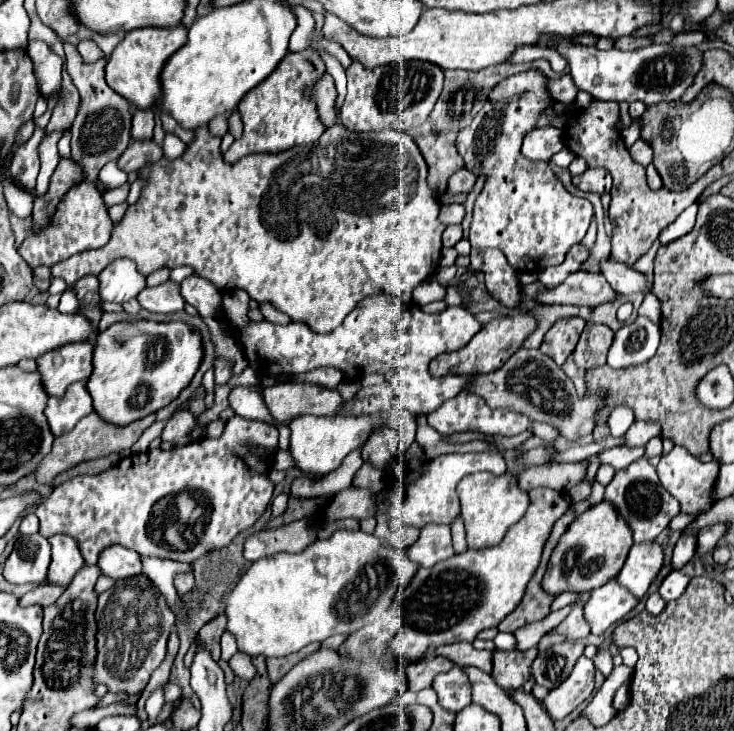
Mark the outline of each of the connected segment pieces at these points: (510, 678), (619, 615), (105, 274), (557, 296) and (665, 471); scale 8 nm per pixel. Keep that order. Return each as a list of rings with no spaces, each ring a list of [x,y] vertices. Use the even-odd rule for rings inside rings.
[[[530,648],[526,652],[502,652],[494,650],[494,662],[492,662],[492,678],[496,684],[506,692],[512,694],[514,690],[520,690],[530,672],[530,664],[534,662],[538,650]]]
[[[610,580],[594,590],[590,600],[584,604],[584,618],[590,624],[592,634],[602,634],[622,620],[636,604],[638,600],[628,590],[624,590],[616,580]]]
[[[114,260],[98,274],[102,302],[124,304],[146,288],[146,278],[138,272],[134,260]]]
[[[578,270],[570,274],[560,286],[540,292],[538,300],[542,304],[576,304],[576,306],[598,306],[612,302],[618,294],[606,284],[606,278],[598,272]]]
[[[674,446],[674,450],[670,450],[666,456],[660,458],[658,476],[660,476],[662,486],[680,502],[682,514],[696,516],[696,514],[712,508],[712,504],[714,504],[712,492],[714,492],[714,484],[716,484],[716,478],[718,478],[718,466],[702,462],[700,458],[692,456],[682,446]]]

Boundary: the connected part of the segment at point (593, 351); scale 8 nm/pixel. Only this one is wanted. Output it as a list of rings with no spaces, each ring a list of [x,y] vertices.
[[[588,322],[578,346],[574,350],[574,362],[578,368],[596,368],[606,364],[606,352],[612,344],[614,332],[606,324],[592,324]]]

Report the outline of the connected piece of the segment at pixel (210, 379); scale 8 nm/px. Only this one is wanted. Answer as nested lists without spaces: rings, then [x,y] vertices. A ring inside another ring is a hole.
[[[214,368],[209,369],[203,376],[202,386],[206,390],[205,407],[211,408],[214,403]]]

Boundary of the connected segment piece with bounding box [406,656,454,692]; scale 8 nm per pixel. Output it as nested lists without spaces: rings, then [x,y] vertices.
[[[442,656],[434,658],[422,658],[418,662],[412,662],[406,666],[406,678],[408,678],[408,688],[410,690],[422,690],[432,686],[432,680],[436,674],[442,674],[454,666],[452,660],[446,660]]]

